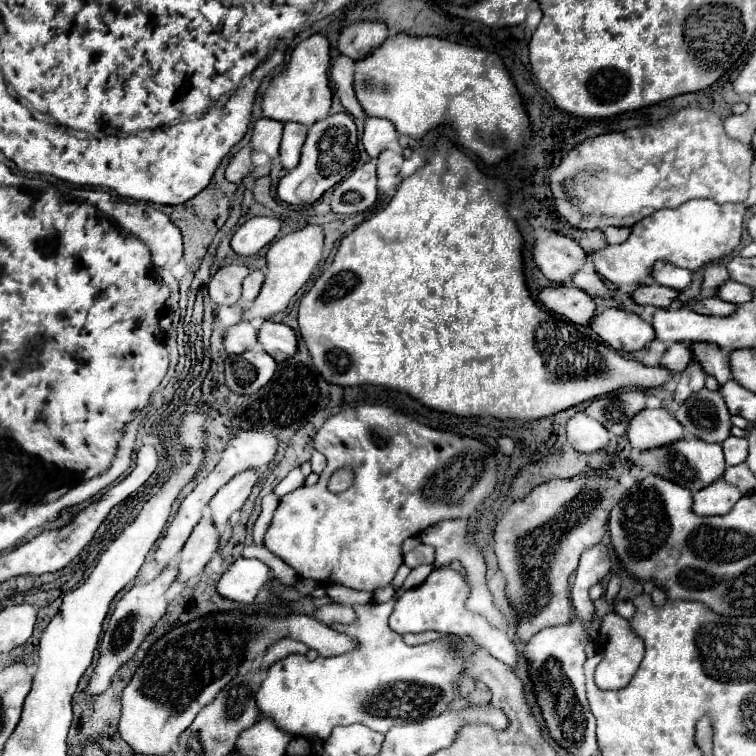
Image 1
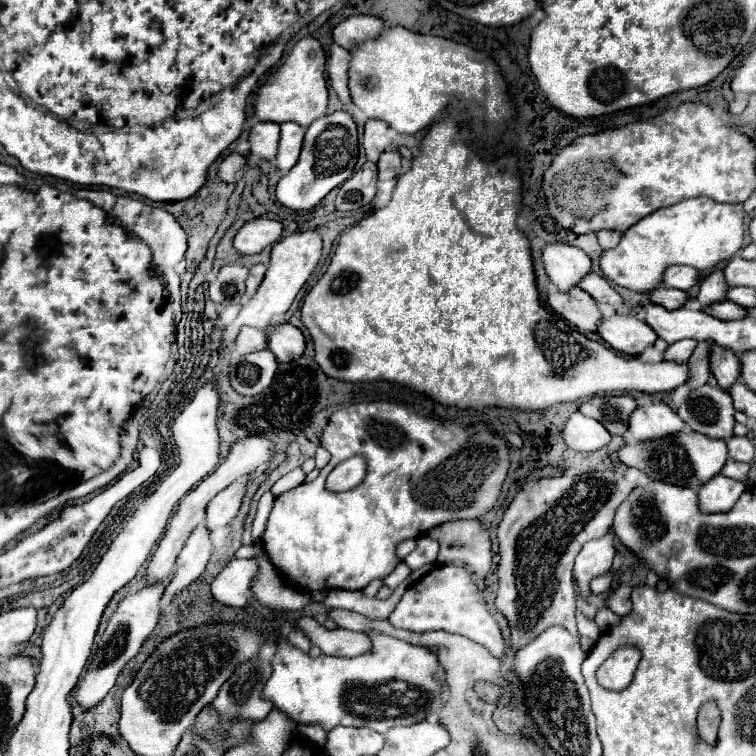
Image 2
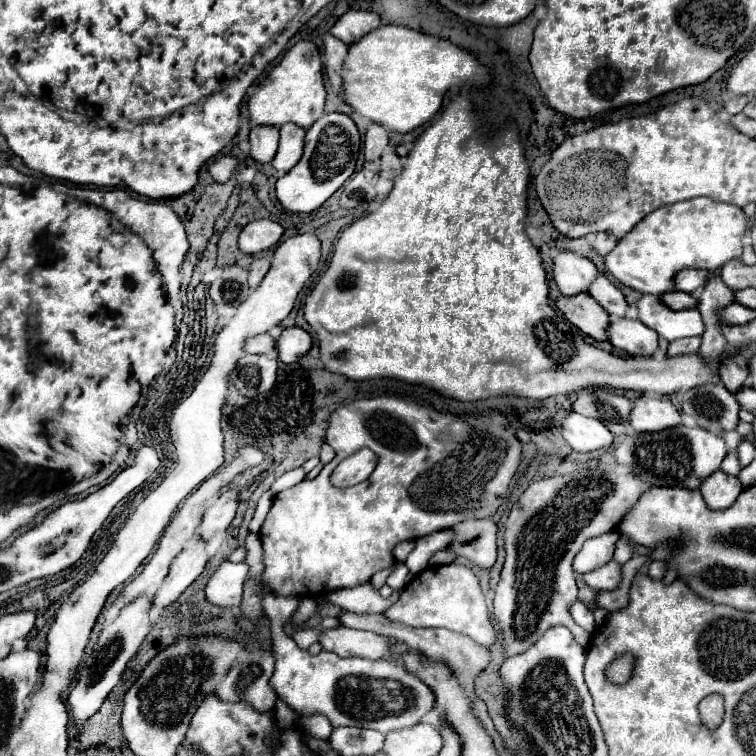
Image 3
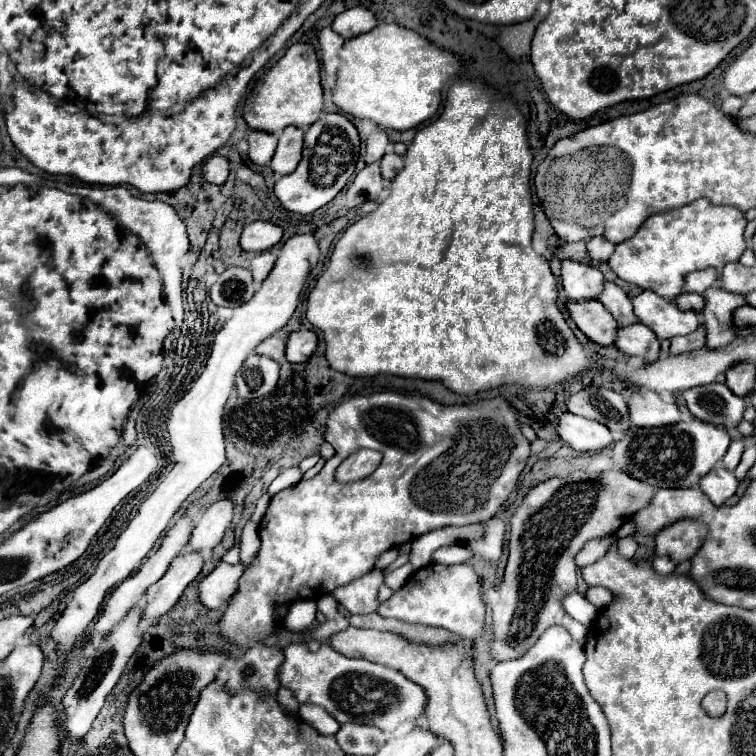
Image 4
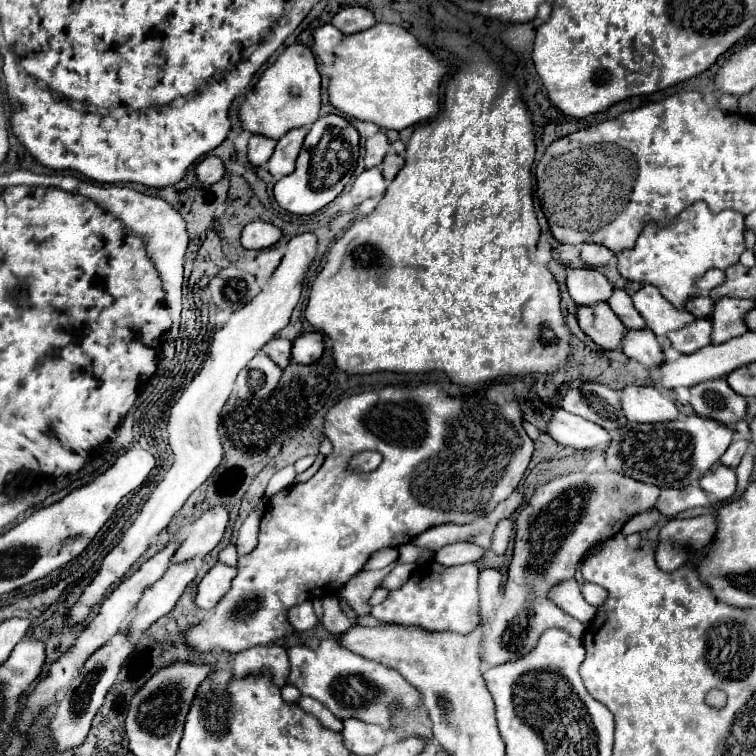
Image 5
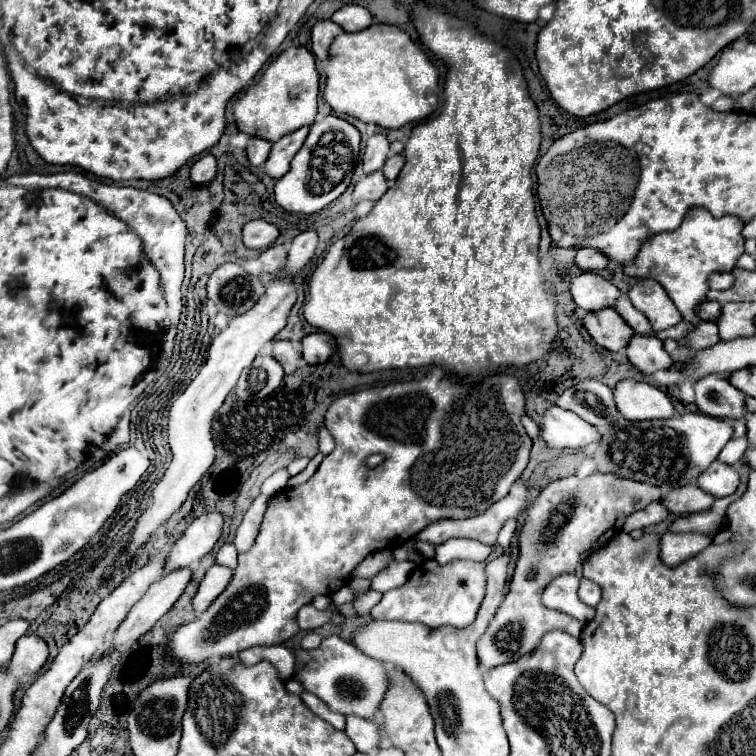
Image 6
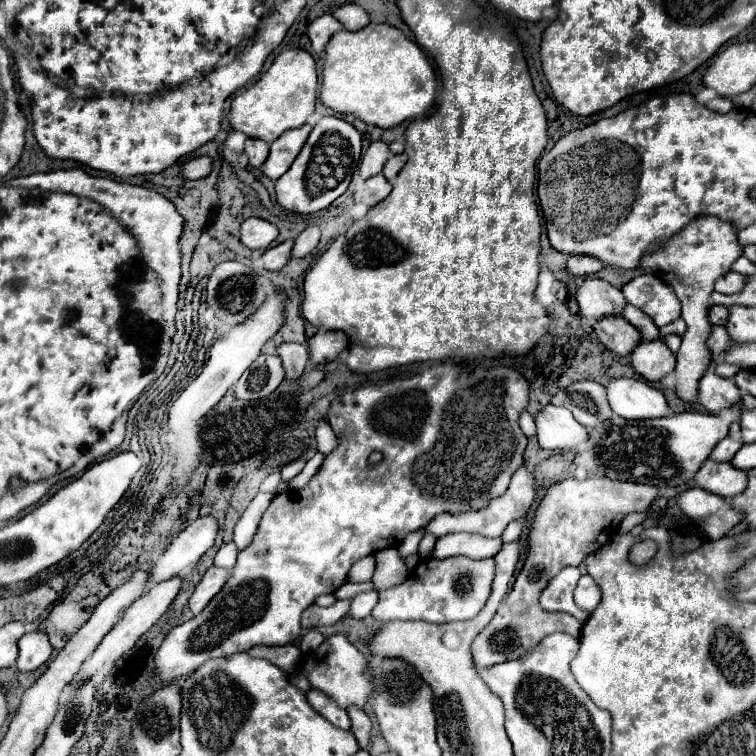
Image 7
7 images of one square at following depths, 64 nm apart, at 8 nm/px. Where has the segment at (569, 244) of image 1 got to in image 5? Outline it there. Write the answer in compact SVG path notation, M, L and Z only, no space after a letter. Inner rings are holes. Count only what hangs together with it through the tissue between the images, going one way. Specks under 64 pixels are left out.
M570 268L566 278L568 292L578 306L592 306L598 302L606 302L612 296L614 286L606 280L604 274L592 268Z

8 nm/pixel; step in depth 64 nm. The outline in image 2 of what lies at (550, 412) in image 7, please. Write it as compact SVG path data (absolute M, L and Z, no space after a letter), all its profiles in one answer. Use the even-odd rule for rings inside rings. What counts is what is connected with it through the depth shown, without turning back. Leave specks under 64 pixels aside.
M574 412L568 418L562 434L564 434L568 448L572 448L576 452L596 452L596 450L608 446L612 440L610 432L600 422L586 418L580 412Z

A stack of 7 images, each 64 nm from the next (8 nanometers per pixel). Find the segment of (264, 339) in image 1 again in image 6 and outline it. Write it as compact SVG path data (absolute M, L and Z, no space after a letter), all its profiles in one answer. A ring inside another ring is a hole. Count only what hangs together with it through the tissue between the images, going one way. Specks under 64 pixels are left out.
M326 332L308 334L302 340L302 358L308 364L324 364L326 360L330 360L332 352L334 352L332 336L328 336Z

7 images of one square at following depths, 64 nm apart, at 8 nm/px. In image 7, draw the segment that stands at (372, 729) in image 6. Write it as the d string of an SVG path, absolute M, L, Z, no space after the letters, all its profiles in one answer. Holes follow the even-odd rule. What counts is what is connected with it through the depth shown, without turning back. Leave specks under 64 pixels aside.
M350 708L348 710L350 720L352 720L352 734L356 736L360 748L366 748L366 744L370 742L370 732L372 732L372 722L366 716L366 712L362 708Z

